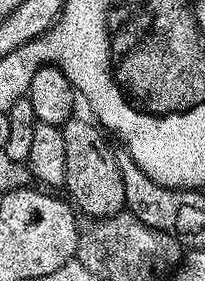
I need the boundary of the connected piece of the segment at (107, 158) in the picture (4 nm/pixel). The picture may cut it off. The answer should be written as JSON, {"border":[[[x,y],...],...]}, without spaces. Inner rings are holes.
{"border":[[[74,115],[62,126],[66,139],[66,179],[63,188],[68,189],[71,204],[85,218],[112,217],[124,209],[122,171],[118,171],[116,149],[108,146],[109,138],[95,120],[80,116]]]}

